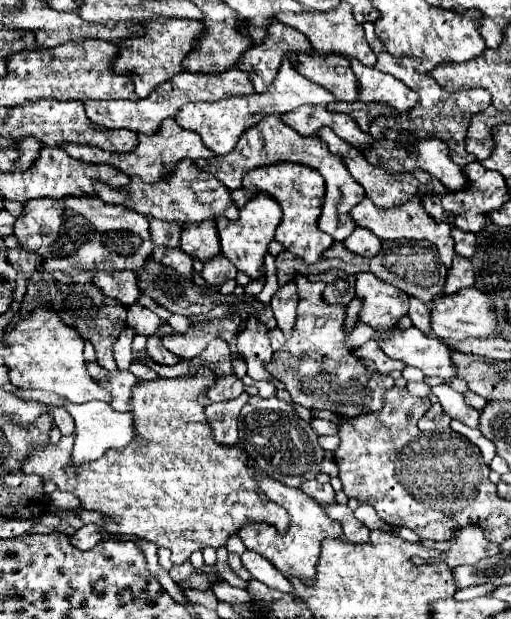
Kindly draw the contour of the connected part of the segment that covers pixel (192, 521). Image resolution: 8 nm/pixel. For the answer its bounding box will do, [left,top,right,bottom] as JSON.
[23,368,289,566]

